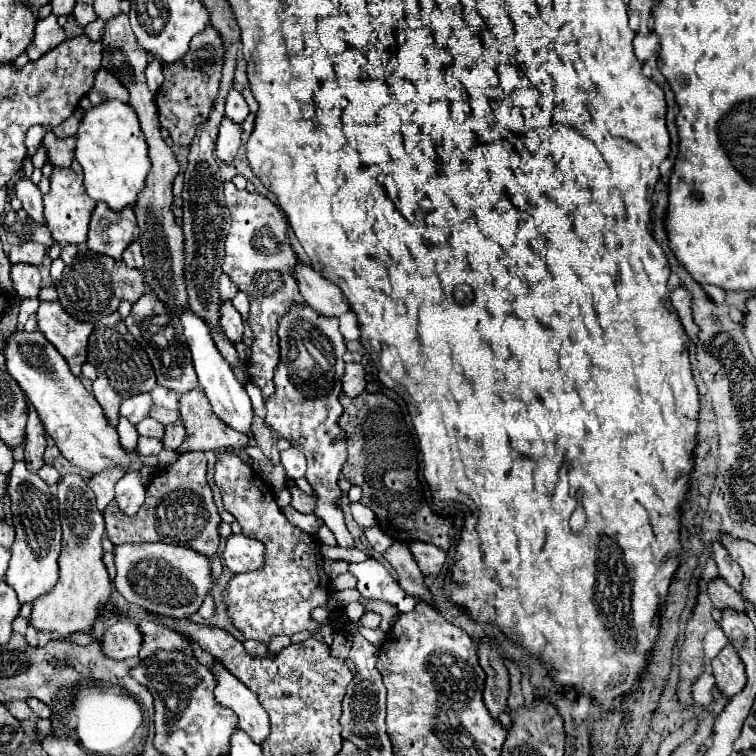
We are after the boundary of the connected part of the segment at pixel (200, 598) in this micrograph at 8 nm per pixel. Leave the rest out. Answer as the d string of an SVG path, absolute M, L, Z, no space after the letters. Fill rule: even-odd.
M164 542L144 546L122 544L114 548L114 562L114 586L128 602L148 612L166 614L172 618L190 618L192 614L196 614L204 604L206 596L216 586L210 560L192 548L170 546Z

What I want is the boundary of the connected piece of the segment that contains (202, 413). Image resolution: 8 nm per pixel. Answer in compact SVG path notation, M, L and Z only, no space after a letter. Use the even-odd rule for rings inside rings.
M202 388L190 390L192 394L180 396L180 416L186 424L186 440L178 452L190 450L244 450L248 448L250 436L226 426L214 412Z

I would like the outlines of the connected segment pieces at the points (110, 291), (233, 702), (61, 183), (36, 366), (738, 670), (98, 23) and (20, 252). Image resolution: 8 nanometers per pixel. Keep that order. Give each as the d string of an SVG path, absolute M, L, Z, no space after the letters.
M80 246L74 262L64 268L62 280L56 286L58 290L58 302L64 306L72 318L82 322L96 322L102 316L110 316L118 310L118 304L122 300L136 302L144 294L144 278L140 270L128 268L124 262L114 262L102 254L96 254L88 250L86 246Z
M216 664L212 668L212 674L218 680L216 686L216 702L224 708L230 708L238 720L240 728L256 742L262 744L270 736L270 722L268 714L258 704L258 698L252 694L252 690L242 684L238 678L230 676L222 664Z
M70 168L52 170L50 192L44 196L44 218L48 222L54 242L58 242L60 246L84 244L88 238L88 222L90 222L90 214L92 214L94 206L96 206L96 202L86 194L86 188L82 184L82 174L76 174Z
M18 330L18 338L8 338L4 342L4 360L6 360L6 370L10 376L14 376L14 380L20 384L20 388L26 392L26 398L28 402L36 408L42 424L44 424L44 430L46 434L56 442L58 450L78 468L82 470L88 470L90 474L98 474L102 472L104 468L110 468L110 466L124 466L126 470L130 468L130 458L128 454L122 450L120 442L118 442L118 432L116 428L108 426L104 414L102 414L102 408L98 406L98 402L94 402L94 396L82 386L80 378L76 378L66 360L62 358L62 354L58 354L58 350L54 350L54 346L44 338L42 332L26 332L26 330Z
M726 644L720 650L720 654L712 660L712 674L716 680L716 688L726 698L732 698L738 692L742 692L742 688L746 684L744 664L742 664L742 660L732 644Z
M94 20L92 24L88 24L84 28L84 34L90 38L90 40L100 40L102 38L102 32L104 32L104 20Z
M24 242L24 244L12 246L8 258L10 258L12 264L18 264L18 262L40 264L42 258L44 258L44 254L46 254L46 246L42 246L38 242Z

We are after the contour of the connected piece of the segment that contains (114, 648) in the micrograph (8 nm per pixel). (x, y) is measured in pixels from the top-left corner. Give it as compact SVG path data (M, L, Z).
M118 622L110 630L104 632L102 650L106 656L110 656L114 660L126 660L126 658L138 656L140 648L142 648L142 640L144 640L144 636L138 630L138 626Z

